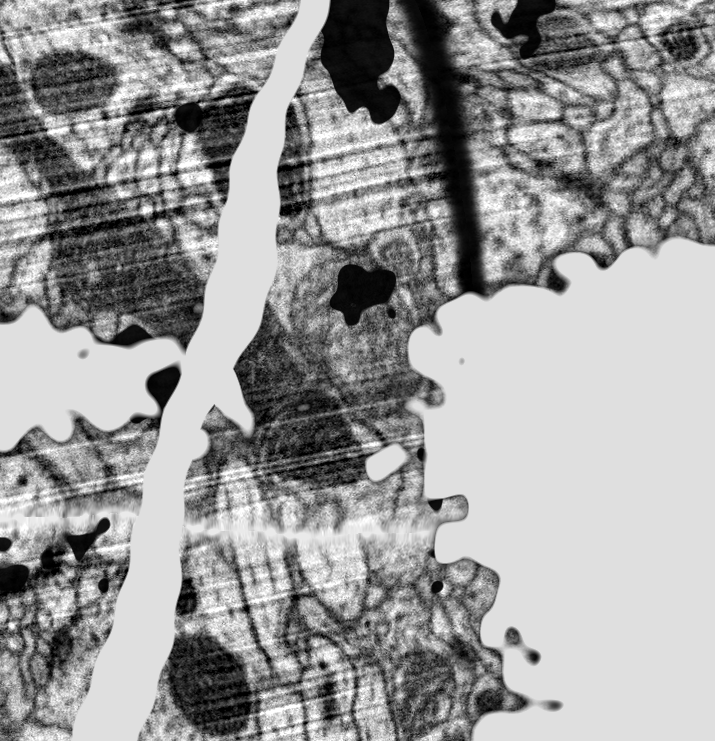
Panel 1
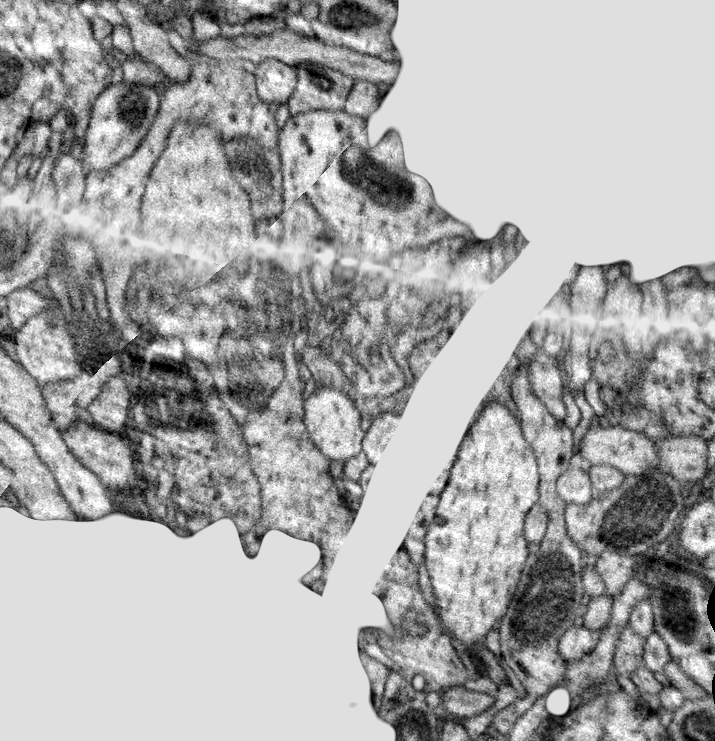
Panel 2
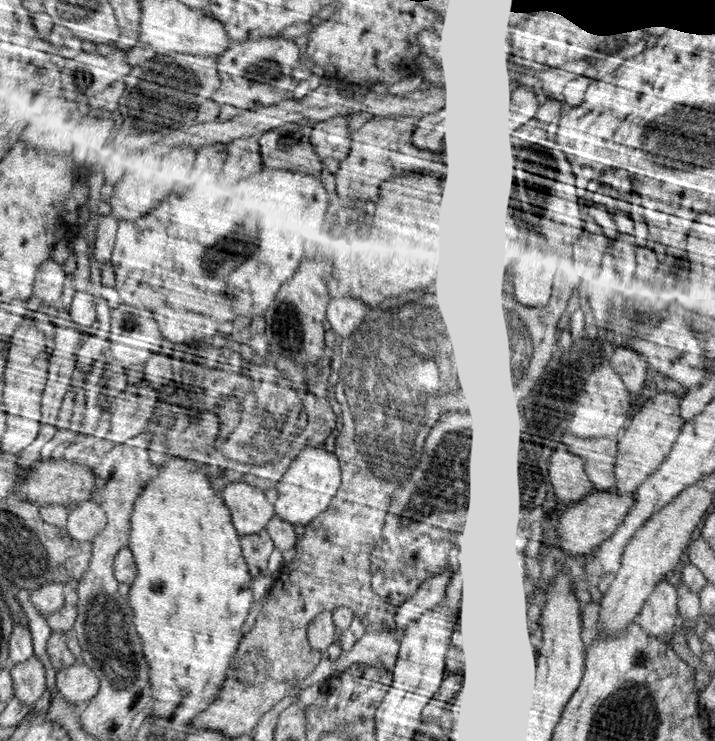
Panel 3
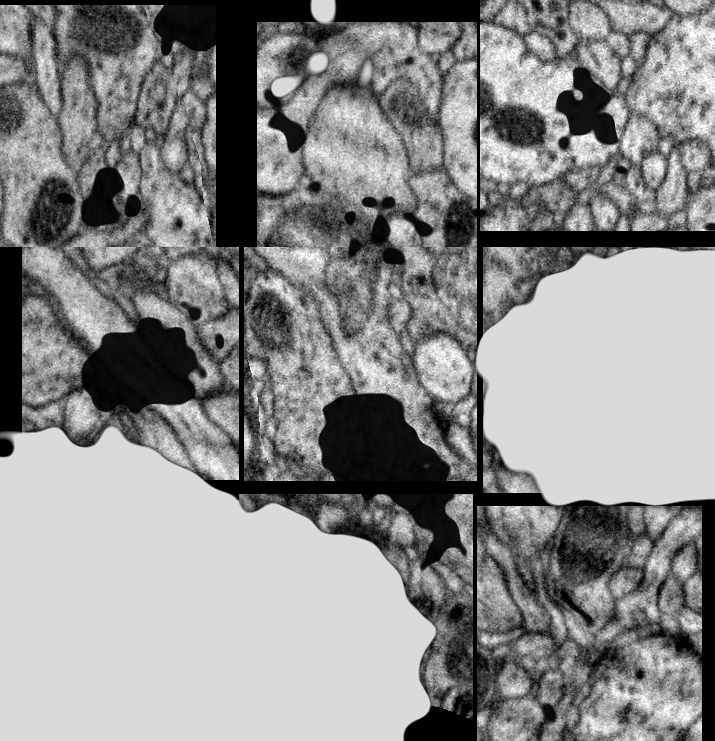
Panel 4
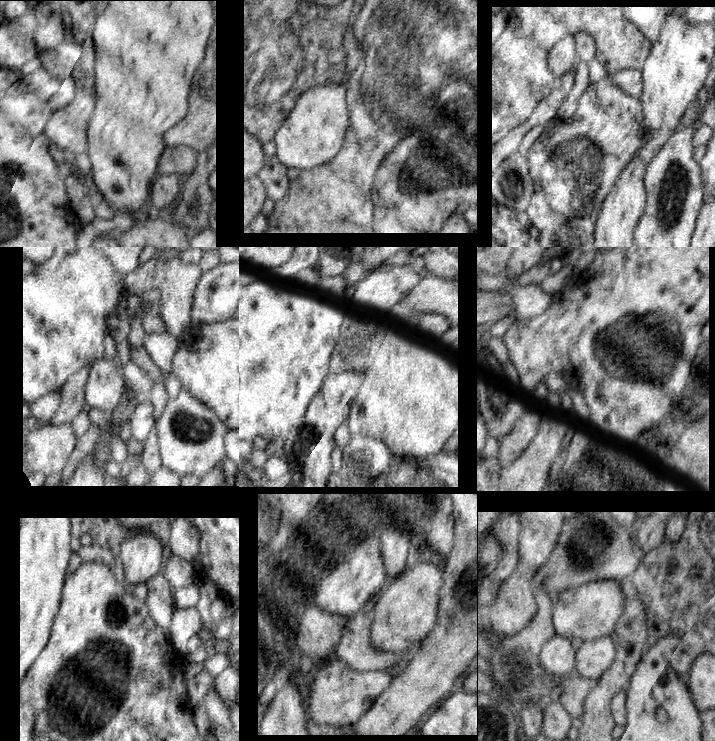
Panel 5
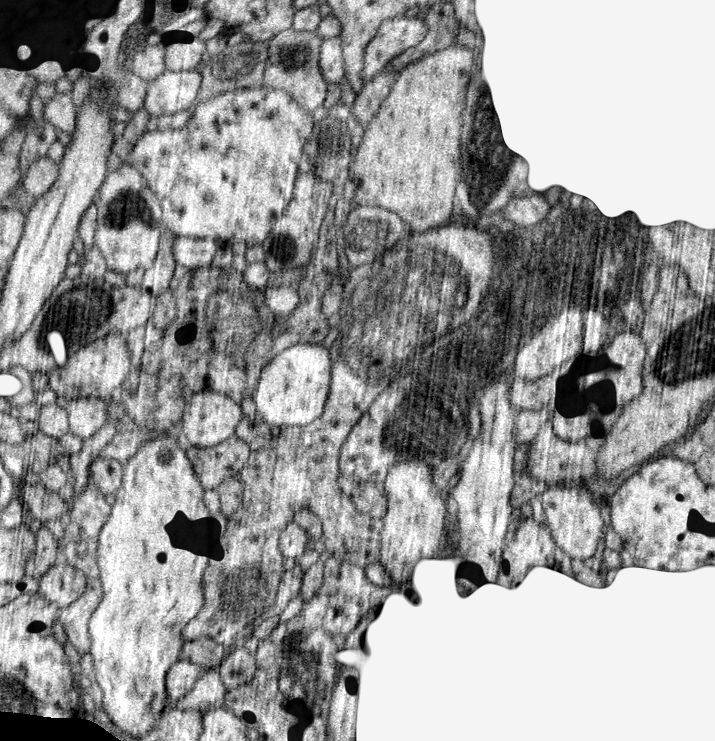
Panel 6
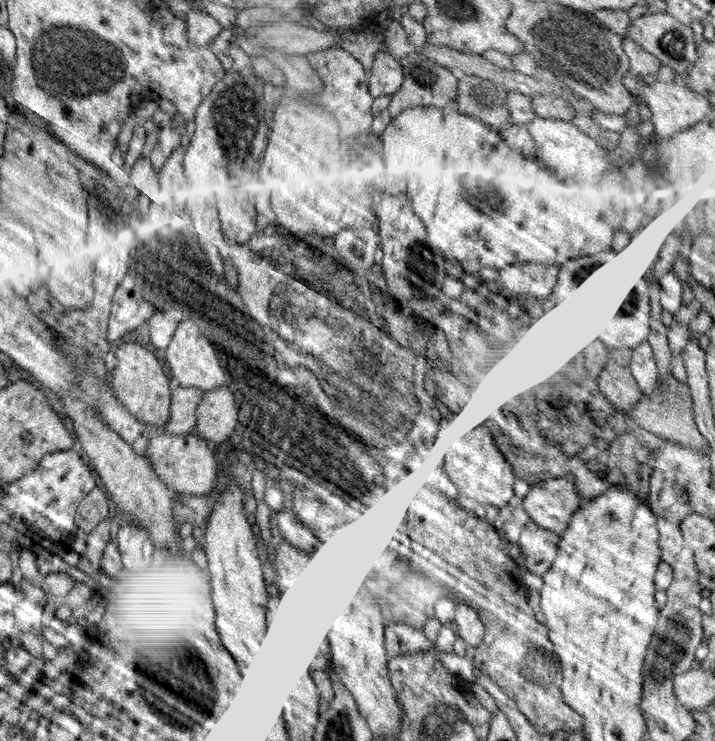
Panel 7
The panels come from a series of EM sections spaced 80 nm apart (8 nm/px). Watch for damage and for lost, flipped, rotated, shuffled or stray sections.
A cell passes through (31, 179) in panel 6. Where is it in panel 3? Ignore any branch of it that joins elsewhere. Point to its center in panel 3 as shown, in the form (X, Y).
(50, 278)

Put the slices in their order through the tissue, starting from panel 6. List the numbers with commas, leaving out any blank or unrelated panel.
6, 1, 5, 7, 3, 2, 4

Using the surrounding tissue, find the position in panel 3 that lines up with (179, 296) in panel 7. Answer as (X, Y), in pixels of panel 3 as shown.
(620, 339)

